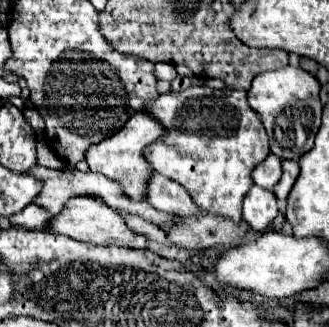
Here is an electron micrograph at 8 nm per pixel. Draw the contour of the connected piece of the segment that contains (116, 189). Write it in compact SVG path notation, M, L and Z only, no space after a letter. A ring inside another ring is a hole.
M32 166L28 170L30 174L34 174L36 178L42 178L44 182L44 188L42 188L42 194L38 194L38 198L34 198L34 202L38 202L40 206L46 206L46 210L50 210L50 214L60 214L60 210L68 204L70 198L76 198L76 196L98 196L102 198L108 206L116 208L116 210L122 210L122 212L128 212L128 214L138 214L142 216L144 220L148 220L150 224L154 226L172 226L172 216L170 214L164 214L160 210L156 210L154 206L150 206L148 200L140 200L140 202L134 202L132 198L128 198L124 194L124 190L118 186L118 182L102 176L102 174L94 174L94 172L78 172L78 170L50 170L50 168L42 168L42 166Z

